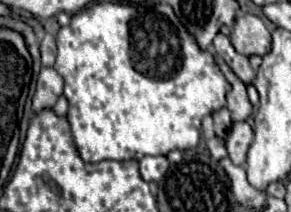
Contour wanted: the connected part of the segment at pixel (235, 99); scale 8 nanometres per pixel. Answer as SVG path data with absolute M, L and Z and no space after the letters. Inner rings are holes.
M216 57L216 61L218 61L220 69L224 71L226 79L230 81L230 85L232 85L232 91L226 95L226 99L228 99L228 105L226 107L230 109L232 121L246 121L252 115L252 103L248 99L246 85L236 77L236 73L220 57Z

